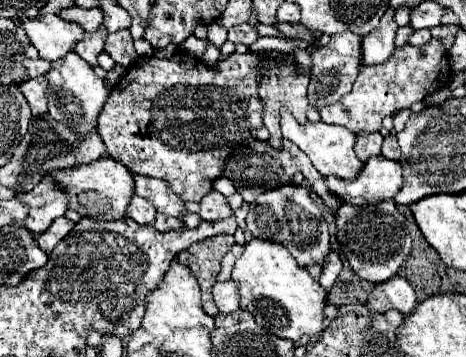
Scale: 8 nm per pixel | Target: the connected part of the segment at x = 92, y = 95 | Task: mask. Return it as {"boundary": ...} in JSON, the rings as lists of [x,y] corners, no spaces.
{"boundary":[[[68,51],[62,59],[56,59],[50,65],[50,71],[44,75],[48,81],[48,113],[56,121],[66,121],[68,125],[72,125],[72,129],[78,129],[80,133],[96,129],[98,113],[102,111],[102,105],[108,97],[102,79],[98,79],[94,69],[74,51]]]}

